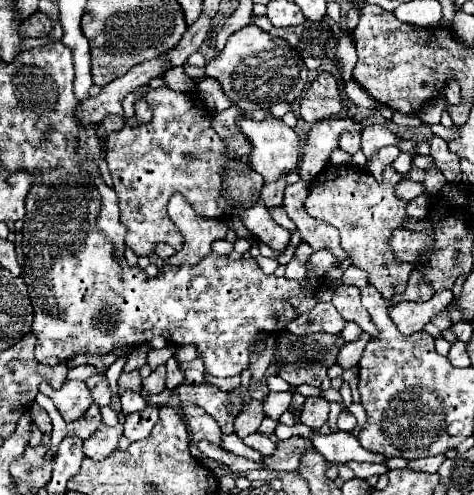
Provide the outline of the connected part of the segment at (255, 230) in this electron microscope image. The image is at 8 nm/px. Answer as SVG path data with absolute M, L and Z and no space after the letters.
M259 202L259 206L255 204L251 208L239 208L239 214L241 214L247 230L253 236L257 236L263 244L273 248L275 252L283 252L287 248L287 244L291 240L291 232L273 222L273 218L269 216L263 202Z

